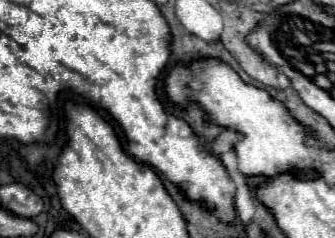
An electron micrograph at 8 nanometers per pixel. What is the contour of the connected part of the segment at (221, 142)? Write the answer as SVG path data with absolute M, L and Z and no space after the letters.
M226 129L226 131L222 131L222 133L216 137L216 141L212 143L212 153L214 153L214 155L222 155L222 153L234 149L234 145L236 145L240 139L242 139L242 135L240 135L238 131Z

